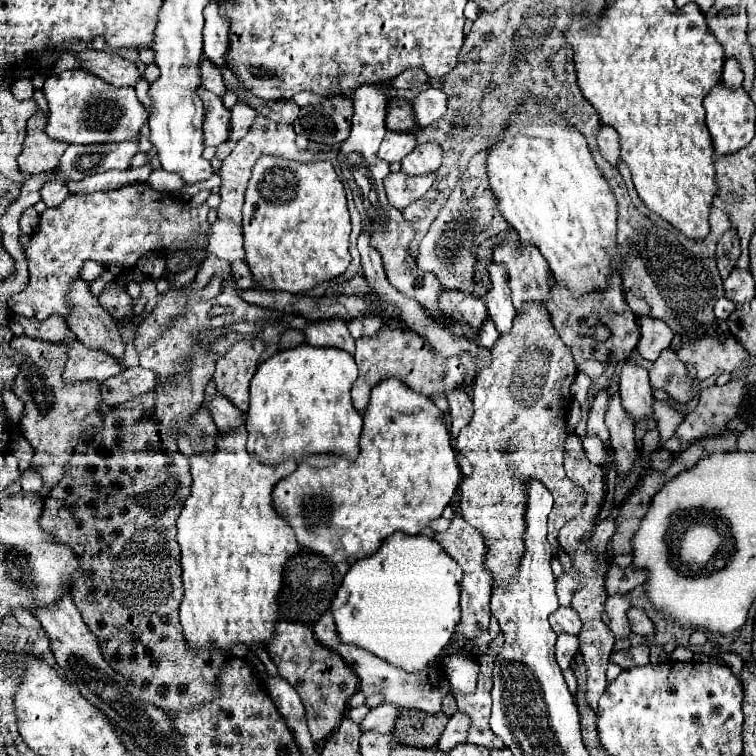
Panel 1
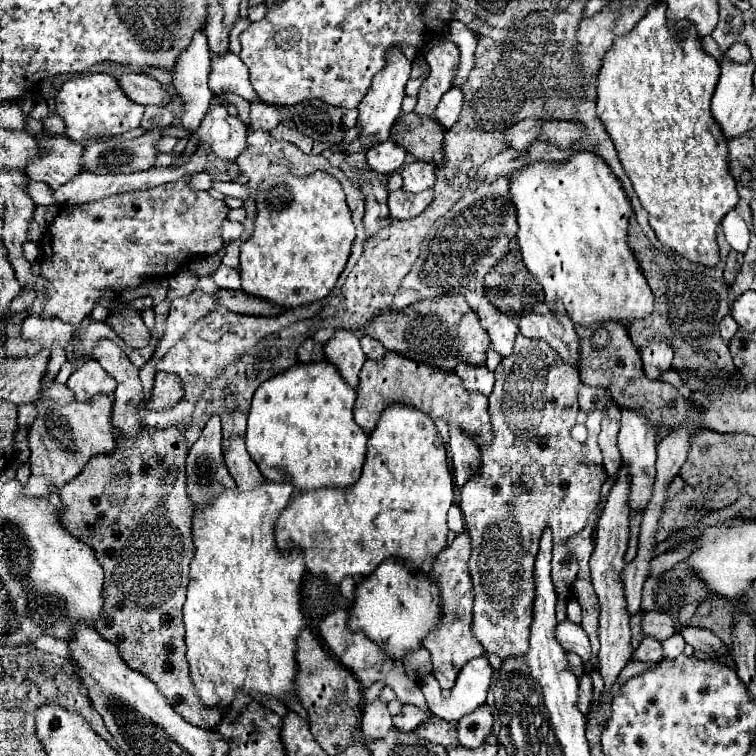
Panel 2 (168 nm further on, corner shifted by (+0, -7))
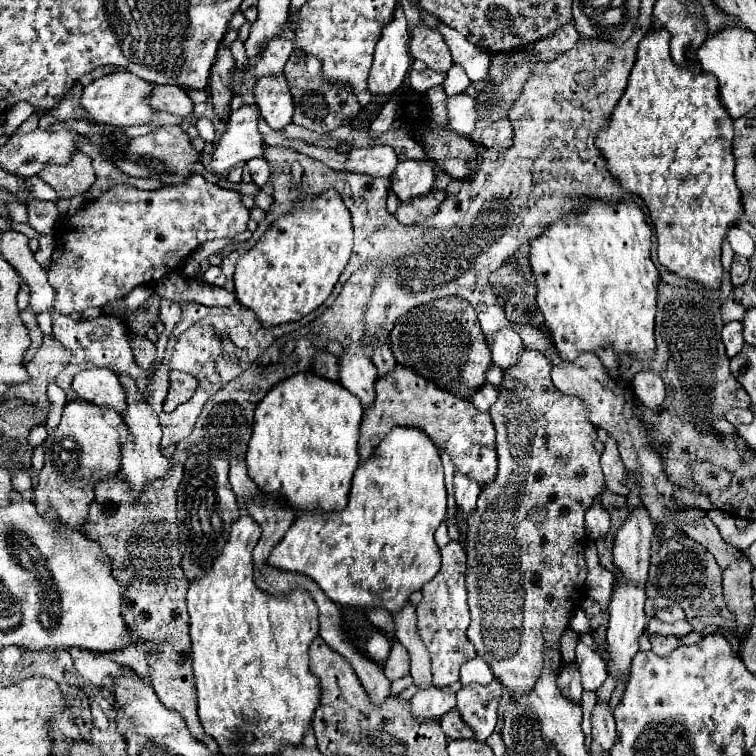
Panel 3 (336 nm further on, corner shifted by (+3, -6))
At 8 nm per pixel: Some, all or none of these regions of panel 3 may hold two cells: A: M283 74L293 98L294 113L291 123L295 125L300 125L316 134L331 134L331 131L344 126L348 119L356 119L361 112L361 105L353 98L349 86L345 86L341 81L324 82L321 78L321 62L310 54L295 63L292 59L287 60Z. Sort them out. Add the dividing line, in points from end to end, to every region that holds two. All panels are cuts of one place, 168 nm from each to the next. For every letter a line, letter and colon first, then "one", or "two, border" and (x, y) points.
A: one

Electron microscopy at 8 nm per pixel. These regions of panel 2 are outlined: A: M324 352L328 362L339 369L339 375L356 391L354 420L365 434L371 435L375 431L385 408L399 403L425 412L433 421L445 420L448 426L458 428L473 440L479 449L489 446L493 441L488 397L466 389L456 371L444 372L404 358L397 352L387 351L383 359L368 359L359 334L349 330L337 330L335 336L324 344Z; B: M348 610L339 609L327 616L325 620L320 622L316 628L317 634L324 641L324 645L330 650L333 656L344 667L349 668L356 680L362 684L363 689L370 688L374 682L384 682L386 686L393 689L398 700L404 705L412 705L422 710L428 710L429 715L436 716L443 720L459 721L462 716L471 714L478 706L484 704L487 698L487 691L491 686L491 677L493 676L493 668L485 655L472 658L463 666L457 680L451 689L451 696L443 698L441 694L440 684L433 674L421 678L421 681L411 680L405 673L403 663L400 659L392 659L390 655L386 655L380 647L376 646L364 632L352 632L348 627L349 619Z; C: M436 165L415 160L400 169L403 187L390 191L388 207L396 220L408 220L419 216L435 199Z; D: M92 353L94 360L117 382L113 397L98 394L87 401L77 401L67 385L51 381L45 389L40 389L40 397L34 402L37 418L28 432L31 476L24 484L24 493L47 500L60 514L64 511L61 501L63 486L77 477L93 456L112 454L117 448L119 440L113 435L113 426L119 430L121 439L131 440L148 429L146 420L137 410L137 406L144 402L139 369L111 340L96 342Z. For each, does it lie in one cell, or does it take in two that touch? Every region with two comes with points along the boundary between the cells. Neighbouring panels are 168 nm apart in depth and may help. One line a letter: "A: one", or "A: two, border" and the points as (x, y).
A: two, border (367, 358), (359, 370), (359, 381), (356, 391)
B: two, border (419, 682), (420, 691), (425, 698), (427, 709)
C: two, border (402, 187), (413, 193), (423, 189), (431, 189)
D: two, border (112, 397), (113, 405), (110, 413), (112, 426)

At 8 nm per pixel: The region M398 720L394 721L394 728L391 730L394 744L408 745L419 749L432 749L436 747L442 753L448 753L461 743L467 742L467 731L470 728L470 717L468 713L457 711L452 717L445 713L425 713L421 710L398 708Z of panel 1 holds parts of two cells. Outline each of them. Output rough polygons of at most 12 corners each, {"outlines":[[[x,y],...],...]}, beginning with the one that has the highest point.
{"outlines":[[[398,708],[394,744],[432,749],[449,717]],[[469,714],[449,718],[434,747],[449,754],[467,742]]]}

